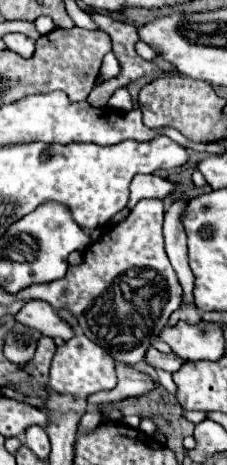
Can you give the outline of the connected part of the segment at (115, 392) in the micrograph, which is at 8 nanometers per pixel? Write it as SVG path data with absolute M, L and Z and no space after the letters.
M117 364L117 376L119 376L119 382L113 390L103 390L103 392L91 394L87 402L89 404L113 404L117 400L139 398L139 396L145 396L151 390L155 390L155 382L147 374L143 374L131 366Z

